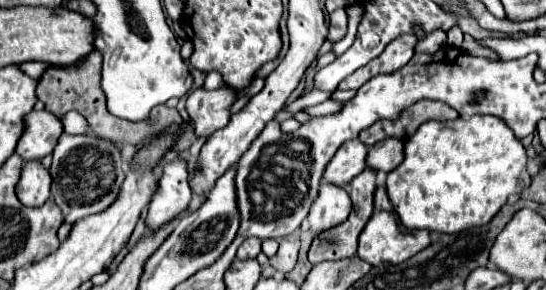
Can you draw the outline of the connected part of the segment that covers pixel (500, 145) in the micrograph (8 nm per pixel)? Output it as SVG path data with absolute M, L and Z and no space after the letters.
M472 116L452 122L424 122L414 136L406 140L404 162L388 172L386 188L394 212L408 230L424 228L440 234L456 234L472 226L484 226L508 202L510 196L520 194L530 186L528 158L522 142L498 116Z

